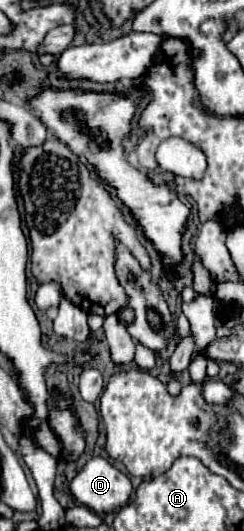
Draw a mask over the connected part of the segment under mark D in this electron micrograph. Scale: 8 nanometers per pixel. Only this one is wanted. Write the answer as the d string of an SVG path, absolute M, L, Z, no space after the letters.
M92 457L70 483L70 491L78 503L102 515L122 509L134 489L130 479L104 457Z

